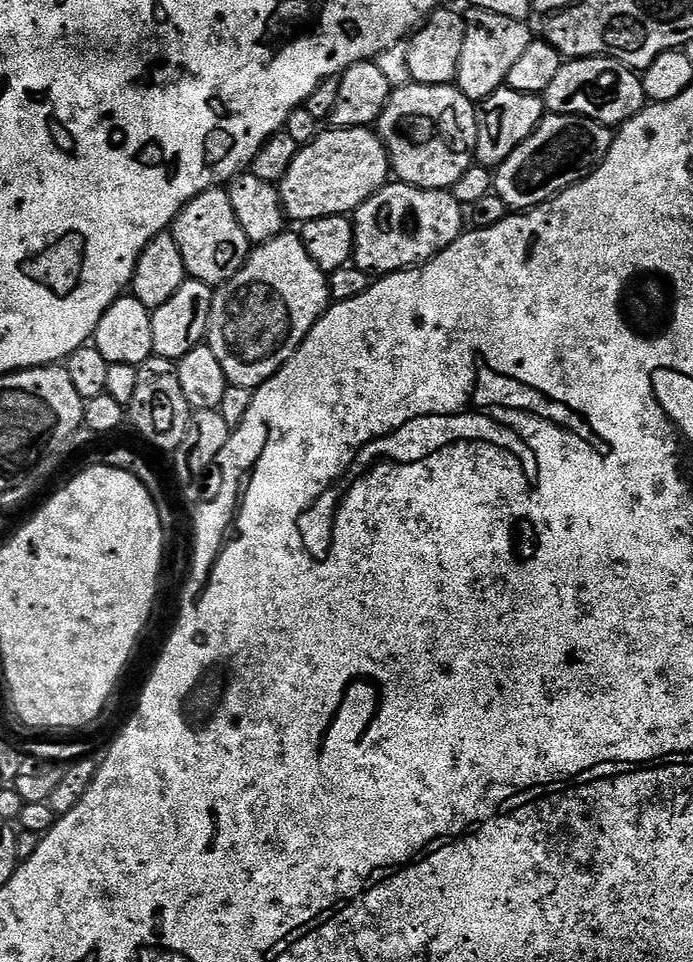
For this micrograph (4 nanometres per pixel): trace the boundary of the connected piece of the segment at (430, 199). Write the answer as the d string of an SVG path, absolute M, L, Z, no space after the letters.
M389 182L356 209L354 227L355 267L369 274L403 272L406 268L428 263L459 240L466 228L466 212L451 191Z

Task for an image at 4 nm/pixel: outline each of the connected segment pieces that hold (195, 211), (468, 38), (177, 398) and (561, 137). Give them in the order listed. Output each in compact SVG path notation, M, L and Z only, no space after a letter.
M212 188L193 198L176 217L170 235L178 242L185 273L203 284L219 286L233 280L244 268L250 251L250 241L238 226L234 206L230 206L227 191Z
M469 7L467 11L463 13L464 45L455 83L468 100L482 102L499 88L505 87L514 62L518 62L518 58L522 58L522 53L526 51L526 46L532 44L534 33L523 20L490 14L490 10L481 8Z
M153 355L137 368L138 386L134 386L134 398L126 405L126 416L136 427L136 432L144 440L149 440L156 448L179 449L186 438L186 430L192 421L194 409L182 394L182 382L178 382L177 361Z
M545 115L540 125L530 134L530 138L526 138L526 142L522 142L522 146L518 146L514 154L510 154L510 158L503 160L500 167L495 169L495 195L500 196L502 202L506 202L506 206L517 213L527 212L530 208L539 208L567 188L573 188L587 176L591 176L608 156L613 139L613 129L607 124L599 124L597 120L585 116Z

